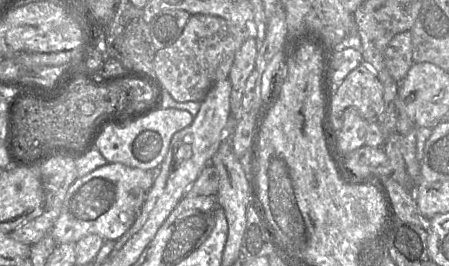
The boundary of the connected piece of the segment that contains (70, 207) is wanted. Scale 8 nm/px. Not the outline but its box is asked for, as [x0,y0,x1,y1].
[50,163,155,246]

